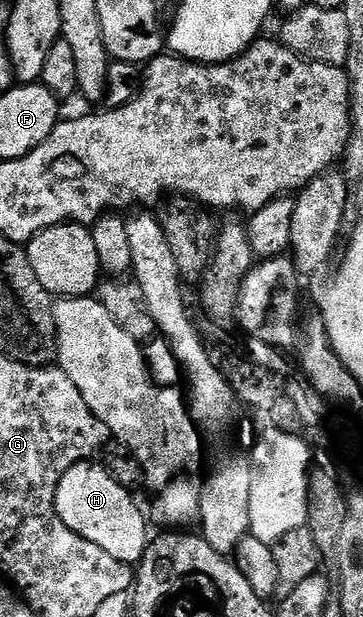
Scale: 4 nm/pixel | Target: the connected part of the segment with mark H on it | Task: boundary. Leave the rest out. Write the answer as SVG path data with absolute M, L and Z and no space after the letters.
M80 461L68 469L57 484L53 508L61 522L75 531L75 535L87 539L87 543L95 543L95 547L103 547L111 559L136 566L151 540L151 533L145 530L146 514L145 517L141 514L132 495L103 466L93 464L97 463Z

